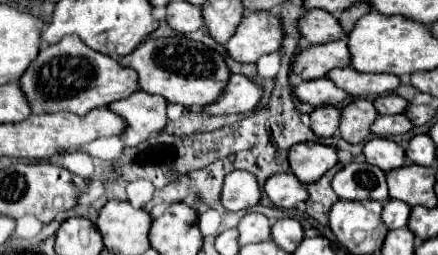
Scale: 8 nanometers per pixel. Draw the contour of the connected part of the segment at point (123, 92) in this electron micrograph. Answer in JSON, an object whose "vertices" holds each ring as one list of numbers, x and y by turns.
{"vertices":[[63,37,55,45,41,47,33,65,25,69,19,79,19,87,31,107,31,113,57,113,71,111,75,115,85,115,93,107,105,107,113,101,125,99,139,89,137,73,133,69,121,67,115,59,101,55,85,47,77,37]]}

